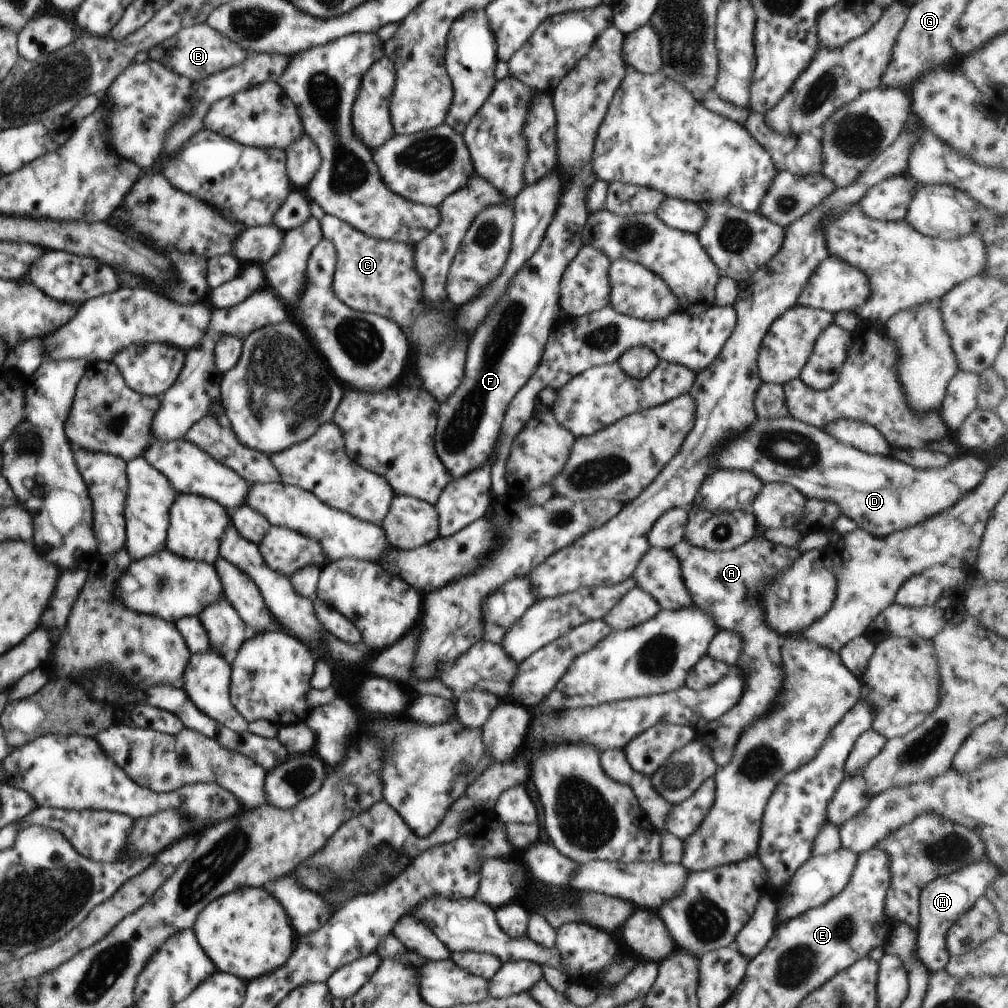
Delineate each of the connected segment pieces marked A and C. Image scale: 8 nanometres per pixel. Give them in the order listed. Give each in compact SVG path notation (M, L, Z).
M757 534L746 544L730 550L730 552L709 551L706 548L692 546L685 538L672 550L676 553L681 566L681 578L696 606L708 614L714 614L716 626L720 630L740 632L744 638L742 654L734 665L743 671L744 690L738 704L731 708L712 724L706 724L702 734L698 733L696 740L701 740L711 750L711 757L718 768L732 760L733 750L740 733L759 719L774 702L774 698L782 690L782 672L780 672L780 648L782 640L768 624L764 624L764 612L756 600L760 600L760 592L764 584L776 578L784 568L790 568L802 552L784 545L774 544Z
M324 215L320 221L323 238L333 241L336 249L337 263L333 280L333 291L336 296L350 308L365 313L376 313L401 326L408 342L412 346L410 361L412 366L417 368L417 373L423 388L433 397L436 396L438 402L446 402L448 396L459 387L464 378L466 353L468 348L468 336L460 333L453 320L454 306L450 302L441 303L436 307L428 307L421 298L423 289L421 280L416 272L415 248L413 245L400 243L398 241L383 241L366 236L363 232L352 228L351 224L340 220L332 215Z

